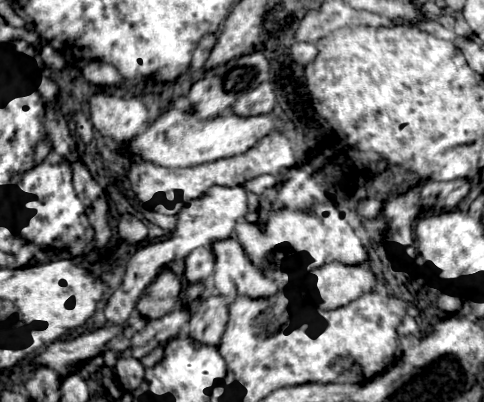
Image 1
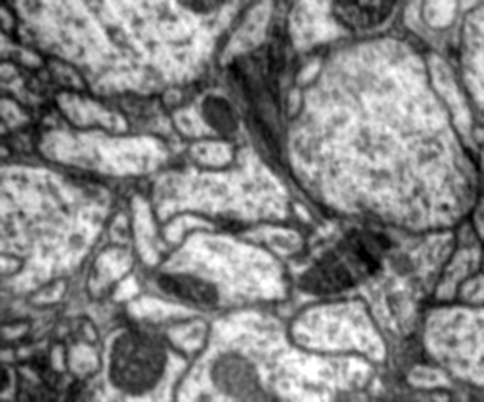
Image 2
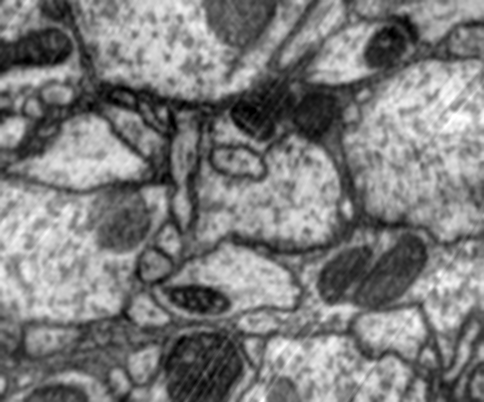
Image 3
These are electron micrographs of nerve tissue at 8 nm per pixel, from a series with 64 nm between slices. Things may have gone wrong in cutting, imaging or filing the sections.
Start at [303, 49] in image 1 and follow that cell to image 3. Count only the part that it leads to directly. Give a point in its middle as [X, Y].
[351, 115]

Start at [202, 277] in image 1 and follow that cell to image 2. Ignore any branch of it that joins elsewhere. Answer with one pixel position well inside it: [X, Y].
[130, 288]

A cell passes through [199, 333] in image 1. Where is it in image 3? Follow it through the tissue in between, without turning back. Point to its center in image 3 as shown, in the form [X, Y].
[253, 346]

